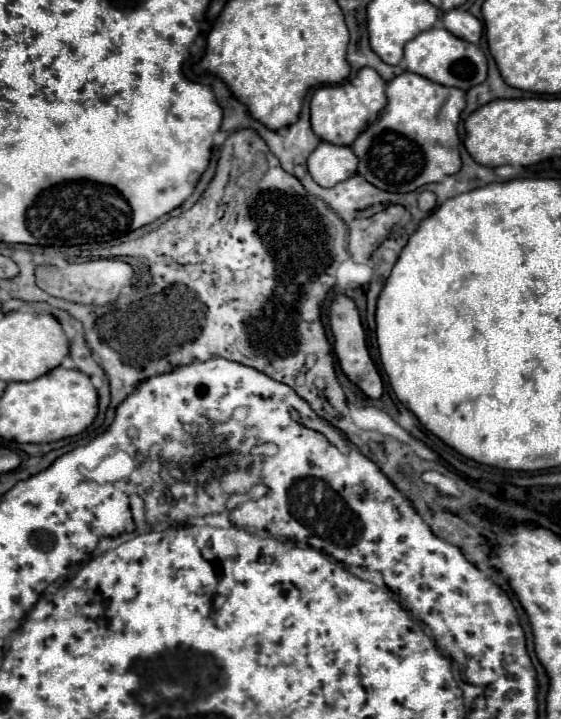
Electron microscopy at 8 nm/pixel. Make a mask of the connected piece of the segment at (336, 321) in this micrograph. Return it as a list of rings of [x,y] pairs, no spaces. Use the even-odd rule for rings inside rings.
[[[339,295],[335,297],[333,305],[331,305],[331,331],[335,335],[335,355],[341,363],[343,373],[349,377],[351,383],[355,383],[367,397],[371,399],[379,399],[383,393],[383,383],[381,383],[381,375],[379,371],[375,371],[375,363],[367,351],[367,338],[360,314],[357,313],[355,303],[345,297]]]

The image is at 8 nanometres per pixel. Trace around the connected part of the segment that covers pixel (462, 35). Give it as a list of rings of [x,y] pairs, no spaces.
[[[451,9],[443,17],[443,25],[447,31],[457,35],[459,39],[465,39],[469,43],[479,43],[483,25],[477,17],[473,17],[469,11],[463,9]]]

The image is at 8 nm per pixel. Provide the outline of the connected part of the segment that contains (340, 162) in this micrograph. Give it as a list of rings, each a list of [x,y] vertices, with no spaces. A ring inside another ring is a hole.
[[[321,141],[309,155],[307,167],[317,185],[335,187],[357,173],[357,155],[353,155],[351,147],[337,147]]]

